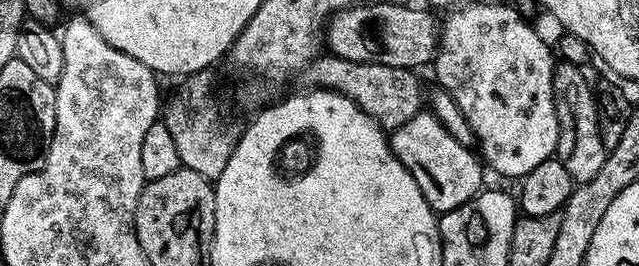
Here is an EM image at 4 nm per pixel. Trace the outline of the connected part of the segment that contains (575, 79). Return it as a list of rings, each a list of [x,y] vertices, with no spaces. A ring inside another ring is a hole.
[[[557,62],[554,73],[554,93],[556,94],[556,112],[558,113],[558,145],[556,146],[555,158],[560,160],[562,165],[566,165],[566,173],[570,173],[573,184],[579,185],[597,175],[598,169],[608,156],[608,150],[602,145],[602,137],[598,133],[598,109],[596,108],[596,97],[594,87],[588,84],[588,79],[572,63]]]

